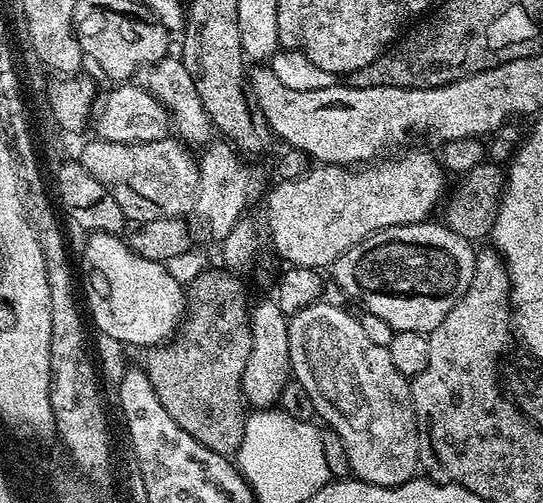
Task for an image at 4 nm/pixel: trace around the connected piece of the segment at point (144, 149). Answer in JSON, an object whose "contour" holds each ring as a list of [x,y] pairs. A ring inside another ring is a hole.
{"contour":[[[92,138],[80,148],[78,161],[113,195],[132,222],[184,218],[195,209],[200,166],[193,149],[176,138],[145,144],[123,144]]]}

